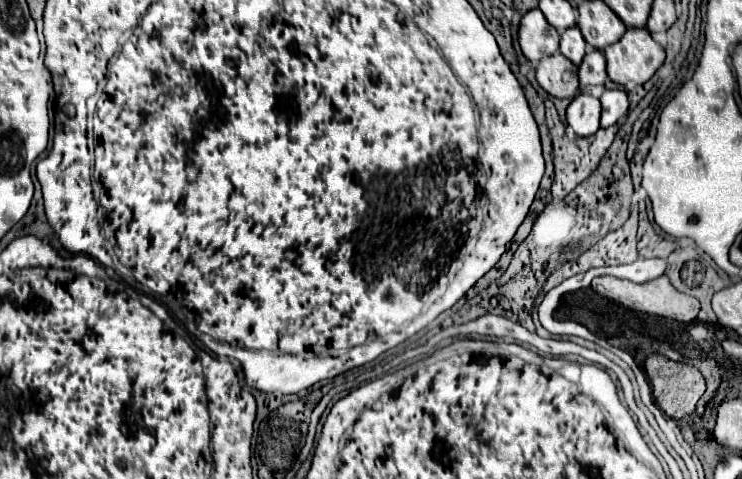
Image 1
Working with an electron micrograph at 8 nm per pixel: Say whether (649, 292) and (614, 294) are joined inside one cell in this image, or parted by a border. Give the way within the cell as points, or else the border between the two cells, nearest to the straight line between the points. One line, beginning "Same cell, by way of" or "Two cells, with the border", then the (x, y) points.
Same cell, by way of (631, 292)

